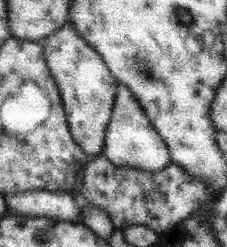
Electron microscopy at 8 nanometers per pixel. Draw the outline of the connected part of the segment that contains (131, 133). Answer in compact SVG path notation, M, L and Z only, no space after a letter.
M122 85L117 88L111 118L105 131L104 147L100 155L115 166L134 167L142 171L160 171L171 163L168 146L154 129L138 100Z

